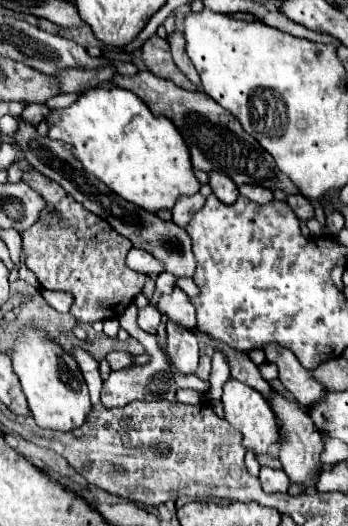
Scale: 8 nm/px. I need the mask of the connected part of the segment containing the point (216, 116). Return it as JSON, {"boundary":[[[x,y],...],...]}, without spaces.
{"boundary":[[[140,72],[134,76],[116,76],[114,84],[140,96],[144,100],[144,104],[152,110],[154,116],[162,114],[176,124],[176,128],[180,130],[180,134],[184,136],[184,140],[190,148],[192,166],[196,170],[222,172],[222,174],[230,176],[236,184],[256,184],[256,186],[264,186],[268,190],[300,194],[298,186],[276,168],[274,158],[270,158],[270,154],[250,134],[246,134],[242,130],[238,118],[232,116],[226,108],[218,106],[218,102],[214,102],[208,94],[198,92],[198,90],[188,92],[184,88],[178,88],[170,80],[154,76],[152,72]]]}

